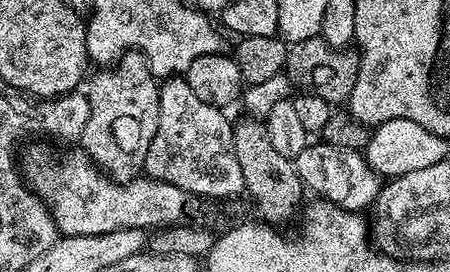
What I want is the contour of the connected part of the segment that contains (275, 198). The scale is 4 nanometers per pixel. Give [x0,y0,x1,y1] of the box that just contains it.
[233,118,305,226]

